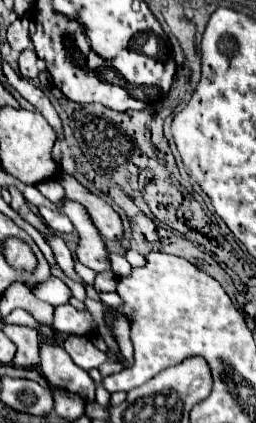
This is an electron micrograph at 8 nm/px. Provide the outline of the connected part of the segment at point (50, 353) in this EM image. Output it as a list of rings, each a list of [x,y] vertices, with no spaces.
[[[40,345],[42,375],[50,379],[52,385],[66,389],[68,393],[80,395],[86,401],[94,401],[94,381],[88,371],[74,365],[70,355],[60,345]]]

